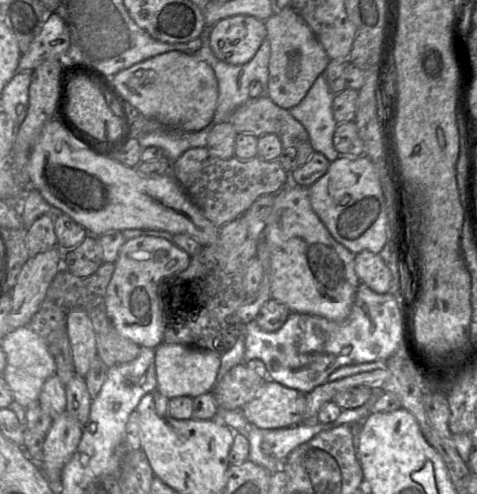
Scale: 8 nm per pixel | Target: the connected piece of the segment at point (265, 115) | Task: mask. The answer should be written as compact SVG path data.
M268 96L250 98L231 113L229 118L227 118L227 122L229 122L238 133L250 133L256 137L267 133L277 135L282 146L282 152L278 161L287 173L290 173L297 166L296 154L298 146L302 142L309 141L305 127L290 114L289 110L279 107Z

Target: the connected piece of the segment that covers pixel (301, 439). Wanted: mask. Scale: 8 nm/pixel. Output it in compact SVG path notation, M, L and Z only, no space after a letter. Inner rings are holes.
M316 420L278 429L250 426L247 431L247 439L250 444L248 459L274 474L282 468L282 462L286 460L290 452L311 440L322 429L323 427ZM262 441L271 443L273 455L263 453Z

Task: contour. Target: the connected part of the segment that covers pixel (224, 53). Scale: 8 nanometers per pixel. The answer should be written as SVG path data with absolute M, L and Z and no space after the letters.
M236 15L218 21L209 35L215 56L233 65L249 62L267 37L266 26L249 15Z

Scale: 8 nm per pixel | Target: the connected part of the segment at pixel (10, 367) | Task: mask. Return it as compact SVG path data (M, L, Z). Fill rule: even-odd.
M28 325L9 332L1 341L6 354L3 376L9 385L13 398L24 407L39 402L39 396L46 379L57 371L56 360L41 336Z

